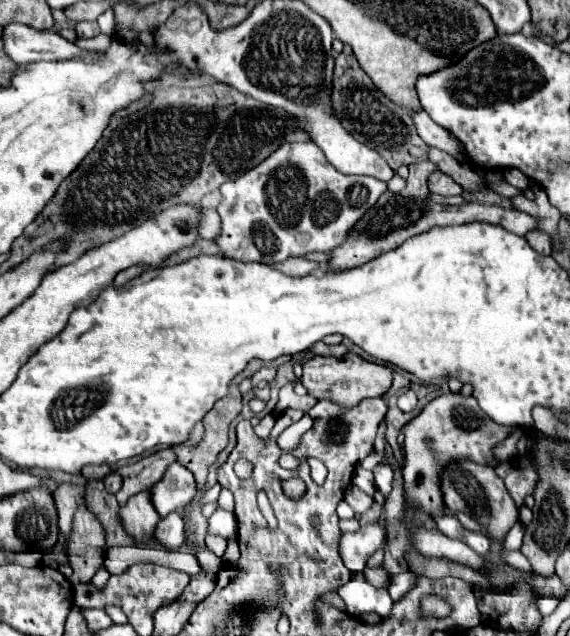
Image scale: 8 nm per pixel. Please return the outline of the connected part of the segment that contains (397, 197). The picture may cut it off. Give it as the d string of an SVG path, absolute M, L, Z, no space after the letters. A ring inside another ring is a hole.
M426 160L426 162L410 164L408 168L410 168L410 176L406 180L406 188L396 192L396 194L384 192L380 196L376 206L370 208L370 212L366 212L366 216L362 216L362 220L354 226L354 232L350 232L346 244L342 244L338 250L332 252L330 268L348 270L348 268L356 268L360 264L366 264L366 262L378 258L380 254L394 250L396 246L404 244L408 238L428 232L434 226L442 228L442 226L468 224L468 222L486 222L486 224L502 226L504 230L514 232L518 236L526 236L526 232L536 230L536 220L526 212L504 210L500 206L484 206L484 204L462 204L462 206L436 204L428 198L430 192L428 192L428 186L424 184L424 180L428 180L430 172L434 172L436 166Z

